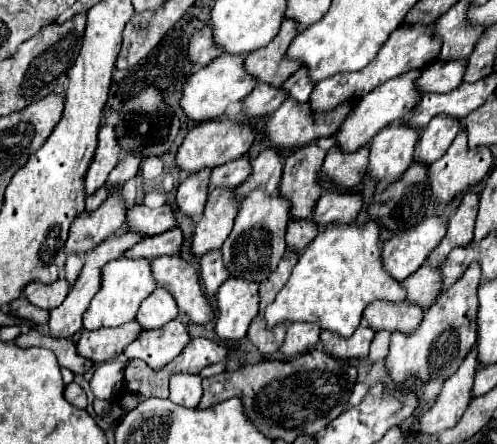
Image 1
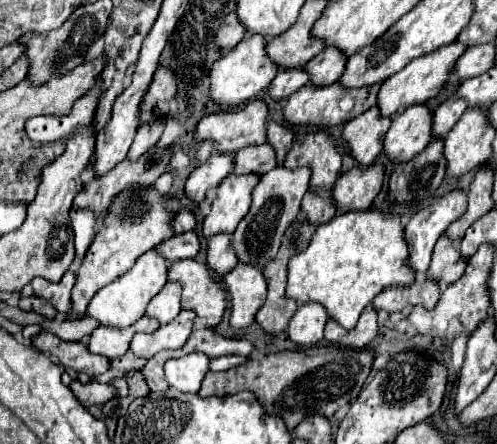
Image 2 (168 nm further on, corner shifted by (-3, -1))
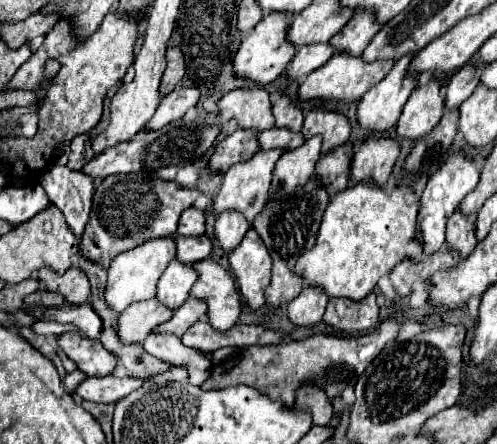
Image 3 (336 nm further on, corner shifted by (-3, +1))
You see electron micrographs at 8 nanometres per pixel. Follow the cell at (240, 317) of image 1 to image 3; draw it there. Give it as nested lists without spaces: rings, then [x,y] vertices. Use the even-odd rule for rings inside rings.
[[[249,228],[239,248],[229,254],[229,266],[247,306],[259,310],[265,304],[263,296],[271,280],[271,256],[253,228]]]

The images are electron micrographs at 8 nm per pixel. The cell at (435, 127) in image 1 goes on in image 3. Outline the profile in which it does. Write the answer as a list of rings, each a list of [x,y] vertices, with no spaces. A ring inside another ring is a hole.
[[[463,66],[459,72],[455,72],[455,76],[451,76],[449,84],[447,84],[447,98],[445,98],[445,108],[459,108],[467,96],[473,94],[473,90],[477,88],[479,80],[475,80],[477,70],[473,66]]]

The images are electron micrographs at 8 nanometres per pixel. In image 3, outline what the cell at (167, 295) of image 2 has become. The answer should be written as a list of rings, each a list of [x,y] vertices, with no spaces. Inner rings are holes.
[[[171,260],[171,264],[167,266],[167,270],[163,272],[157,284],[159,304],[171,310],[177,310],[187,300],[195,280],[197,280],[197,274],[191,266],[185,266],[179,260]]]

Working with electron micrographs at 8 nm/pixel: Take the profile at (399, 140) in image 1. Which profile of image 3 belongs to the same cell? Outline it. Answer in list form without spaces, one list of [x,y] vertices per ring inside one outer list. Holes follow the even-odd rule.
[[[429,80],[415,88],[397,122],[397,134],[407,140],[425,138],[441,120],[445,112],[443,102],[445,98],[437,80]]]

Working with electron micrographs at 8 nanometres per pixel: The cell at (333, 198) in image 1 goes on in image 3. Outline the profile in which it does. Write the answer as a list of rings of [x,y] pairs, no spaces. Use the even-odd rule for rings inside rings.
[[[369,138],[351,160],[351,182],[371,180],[383,186],[399,156],[399,144],[389,138]]]

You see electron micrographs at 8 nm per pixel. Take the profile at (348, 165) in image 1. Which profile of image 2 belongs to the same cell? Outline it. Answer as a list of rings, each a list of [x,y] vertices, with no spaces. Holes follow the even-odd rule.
[[[377,106],[369,108],[361,116],[353,118],[345,124],[343,138],[345,138],[353,158],[357,160],[357,164],[361,164],[361,166],[373,164],[375,156],[383,148],[383,138],[385,138],[385,132],[389,130],[389,124],[391,124],[391,118],[389,116],[383,118],[379,114]]]

